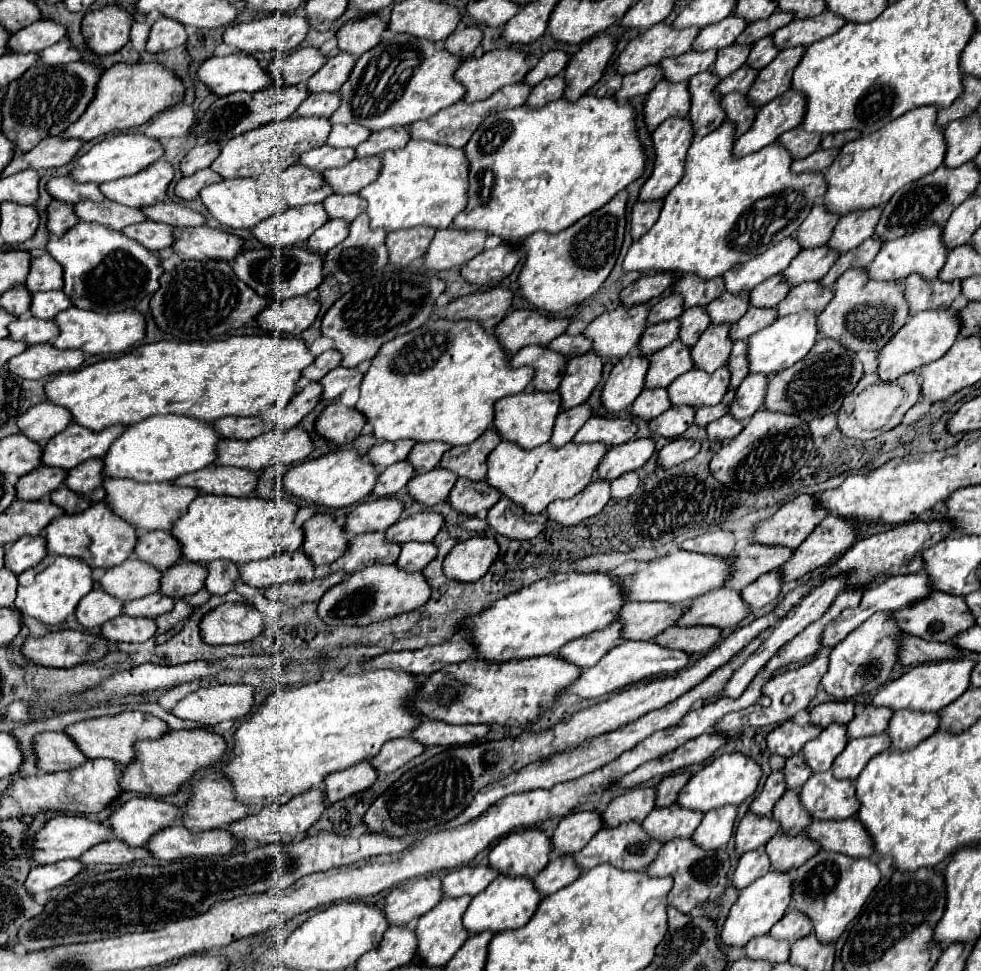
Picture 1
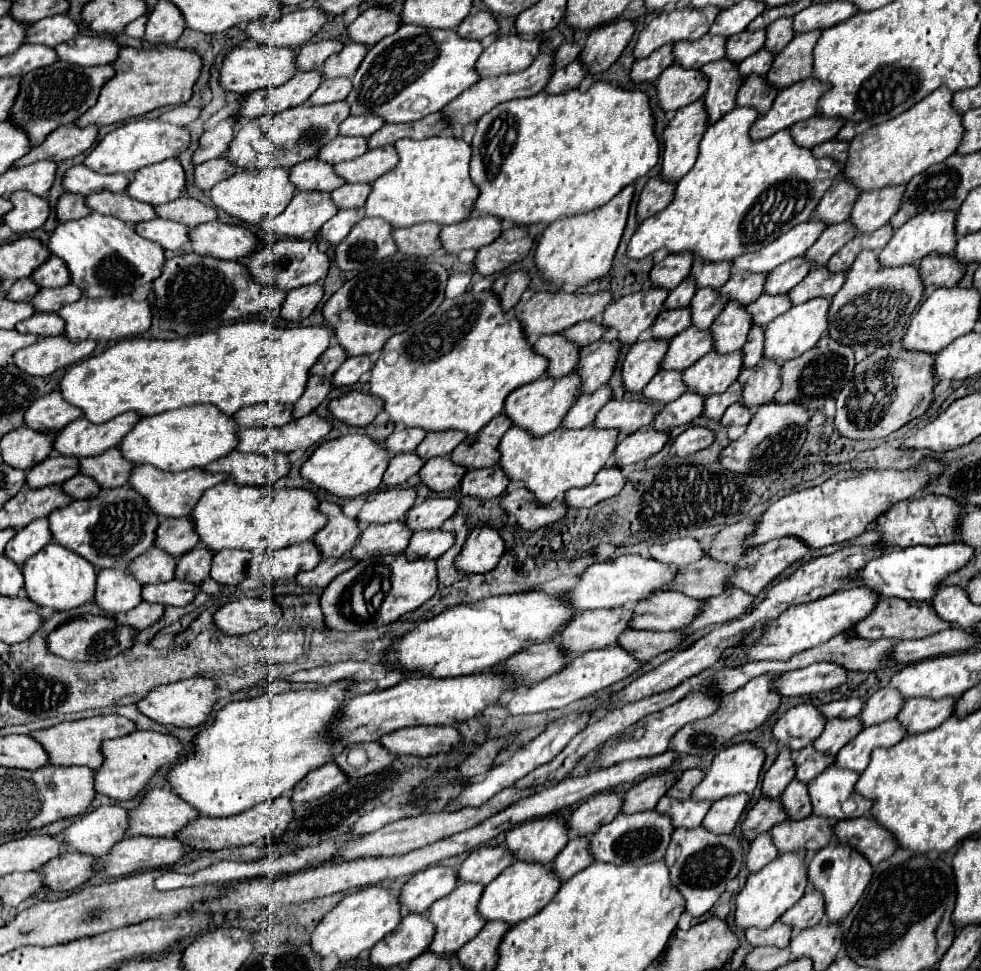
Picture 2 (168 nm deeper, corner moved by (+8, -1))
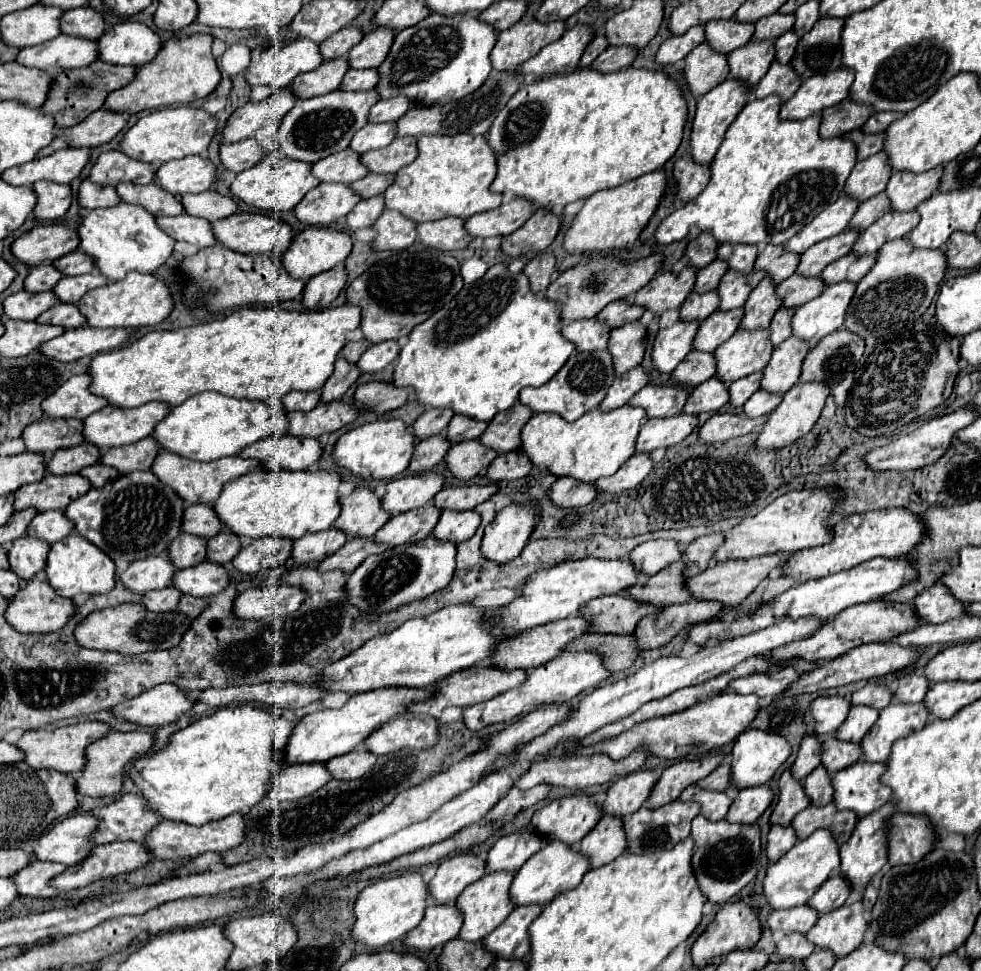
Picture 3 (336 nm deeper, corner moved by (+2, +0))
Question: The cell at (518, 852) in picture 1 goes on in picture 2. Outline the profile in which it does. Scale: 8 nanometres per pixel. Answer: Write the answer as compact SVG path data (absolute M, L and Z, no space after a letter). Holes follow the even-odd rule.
M555 815L527 821L505 835L505 847L515 859L541 865L549 865L567 841L567 825Z

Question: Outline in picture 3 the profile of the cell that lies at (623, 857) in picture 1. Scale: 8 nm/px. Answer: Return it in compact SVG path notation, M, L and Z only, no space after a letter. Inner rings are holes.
M675 800L657 810L645 810L645 808L637 810L629 818L625 818L625 832L627 832L627 840L629 840L627 852L631 850L633 854L649 854L649 852L673 848L677 842L681 842L689 836L691 820L699 814L699 810L701 810L701 806L697 806L697 802L691 802L691 800L689 802Z

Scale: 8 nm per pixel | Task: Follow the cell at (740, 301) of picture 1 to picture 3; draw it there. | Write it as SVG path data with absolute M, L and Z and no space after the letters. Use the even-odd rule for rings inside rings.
M765 246L755 262L755 270L767 270L767 276L771 276L777 284L789 278L797 270L797 266L799 254L785 254L781 246Z

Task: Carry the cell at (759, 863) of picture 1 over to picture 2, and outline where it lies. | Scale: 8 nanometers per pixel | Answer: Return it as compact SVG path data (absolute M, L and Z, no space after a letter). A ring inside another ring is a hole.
M759 835L759 839L755 839L749 847L747 853L747 871L749 873L757 873L759 869L763 869L767 863L771 863L777 857L777 849L771 841L771 835Z

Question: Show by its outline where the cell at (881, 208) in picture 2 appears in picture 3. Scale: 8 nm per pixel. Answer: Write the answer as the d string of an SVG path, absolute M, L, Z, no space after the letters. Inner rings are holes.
M943 166L933 170L913 174L913 172L895 172L887 184L887 196L891 200L891 210L907 212L915 210L925 198L929 198L937 190L937 182L941 182Z

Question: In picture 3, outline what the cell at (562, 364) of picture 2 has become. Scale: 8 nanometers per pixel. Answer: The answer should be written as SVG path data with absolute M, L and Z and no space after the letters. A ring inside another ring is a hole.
M597 316L569 322L563 328L563 336L567 340L571 340L579 352L607 348L609 334L611 334L609 326L605 326L605 322L601 322Z

